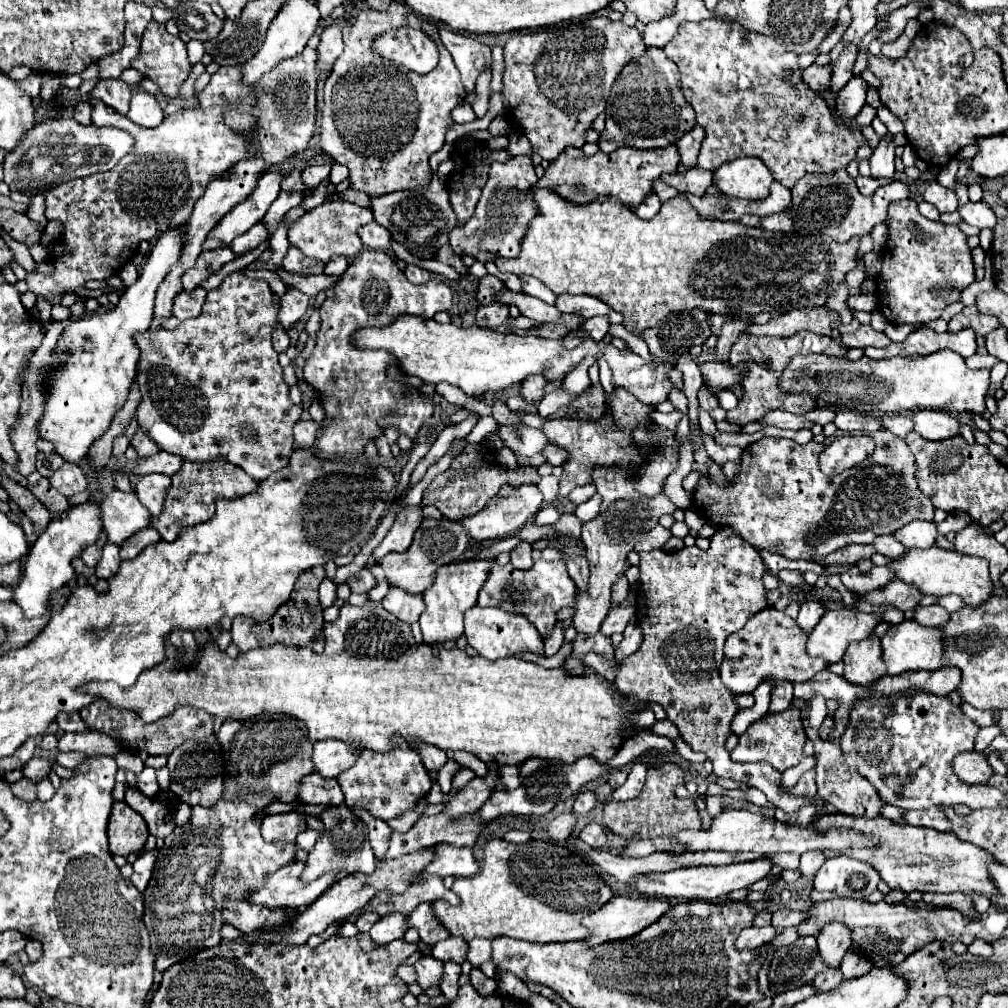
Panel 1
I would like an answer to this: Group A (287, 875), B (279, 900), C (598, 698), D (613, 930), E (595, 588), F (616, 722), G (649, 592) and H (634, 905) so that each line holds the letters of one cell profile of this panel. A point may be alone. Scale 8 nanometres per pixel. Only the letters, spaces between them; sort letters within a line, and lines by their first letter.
A B
C F
D H
E
G

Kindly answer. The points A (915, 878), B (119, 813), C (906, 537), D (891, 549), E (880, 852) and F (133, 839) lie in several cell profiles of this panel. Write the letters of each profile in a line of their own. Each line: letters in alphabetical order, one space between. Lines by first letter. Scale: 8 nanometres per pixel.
A E
B F
C
D

